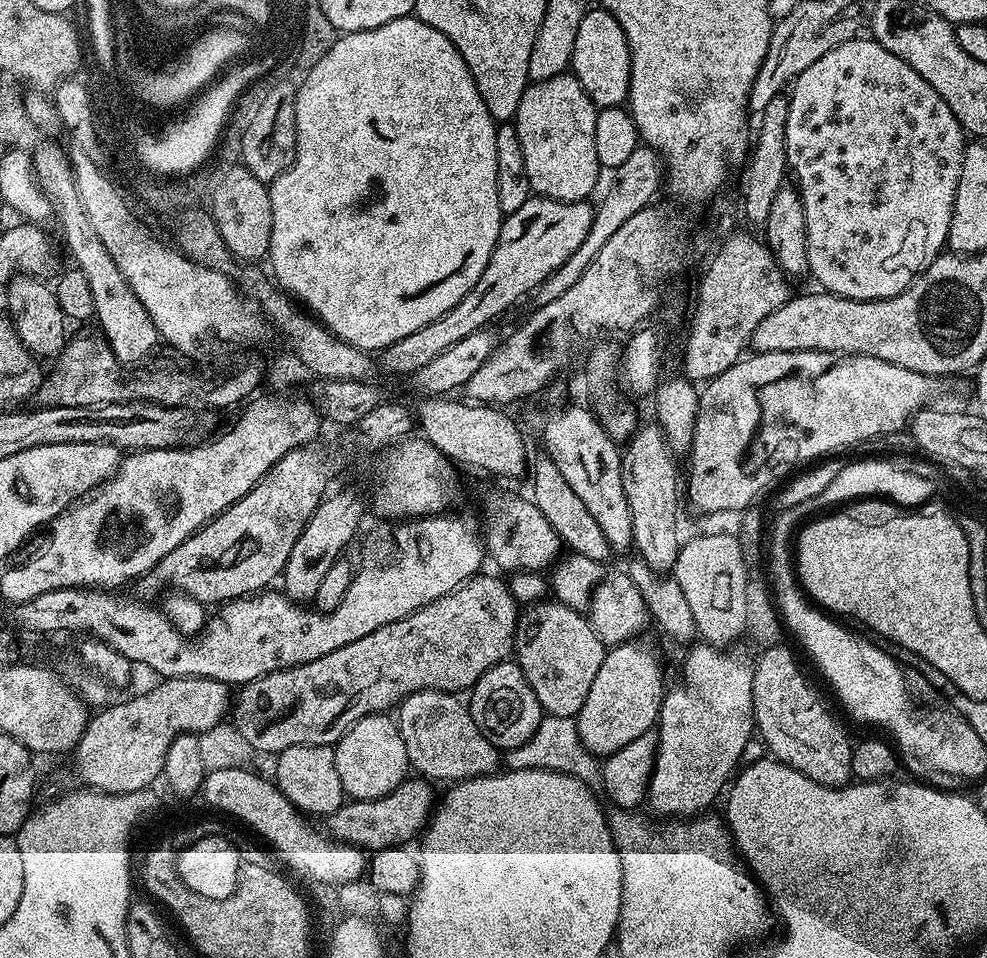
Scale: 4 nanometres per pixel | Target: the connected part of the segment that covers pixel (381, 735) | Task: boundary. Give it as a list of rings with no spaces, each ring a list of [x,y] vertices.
[[[388,714],[367,716],[340,735],[335,745],[334,766],[342,778],[345,797],[353,800],[377,800],[394,790],[409,775],[406,745],[397,721]]]

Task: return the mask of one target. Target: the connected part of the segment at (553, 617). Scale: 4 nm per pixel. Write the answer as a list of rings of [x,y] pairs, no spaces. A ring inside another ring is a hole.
[[[541,602],[529,607],[522,616],[522,631],[514,645],[514,656],[524,672],[526,682],[534,690],[541,709],[549,716],[570,716],[575,718],[582,710],[582,702],[586,702],[586,694],[590,694],[590,685],[598,675],[598,666],[602,666],[602,658],[606,645],[594,634],[587,616],[578,614],[570,606],[559,602]]]

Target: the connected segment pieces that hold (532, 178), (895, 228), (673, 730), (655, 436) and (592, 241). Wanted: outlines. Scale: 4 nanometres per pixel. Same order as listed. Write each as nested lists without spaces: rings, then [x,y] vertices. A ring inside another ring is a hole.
[[[571,74],[529,83],[522,94],[522,102],[518,102],[514,123],[518,130],[518,142],[522,142],[524,176],[530,182],[535,195],[562,202],[578,202],[591,197],[590,194],[602,175],[598,150],[594,150],[594,122],[597,111],[586,90],[582,90],[580,83]]]
[[[857,38],[834,46],[830,54],[822,54],[814,66],[806,66],[802,74],[790,85],[788,96],[788,117],[786,118],[786,158],[788,171],[802,198],[802,210],[806,214],[806,250],[808,251],[808,271],[811,279],[816,279],[821,289],[834,296],[851,300],[885,300],[902,294],[916,281],[916,277],[945,251],[950,230],[950,218],[954,198],[958,190],[958,178],[962,170],[962,158],[966,147],[966,133],[960,127],[958,118],[942,102],[938,90],[914,70],[898,54],[890,54],[886,46],[871,38]]]
[[[703,642],[693,643],[687,652],[684,681],[677,688],[667,689],[664,705],[660,708],[660,745],[656,751],[656,765],[648,783],[646,797],[647,807],[652,807],[660,818],[692,818],[707,813],[716,795],[725,791],[726,785],[741,767],[748,739],[754,736],[756,728],[755,707],[752,704],[753,669],[750,664],[731,656],[731,651]]]
[[[649,422],[648,425],[637,427],[631,440],[627,441],[622,452],[624,461],[624,489],[626,490],[626,502],[630,502],[630,518],[634,522],[632,531],[632,543],[634,552],[651,566],[655,572],[661,574],[671,573],[673,564],[676,563],[680,553],[682,535],[680,536],[680,500],[682,504],[682,476],[676,473],[676,460],[668,439],[664,437],[664,431],[659,424]]]
[[[641,146],[634,150],[634,154],[630,154],[630,158],[626,158],[626,162],[622,162],[622,166],[618,166],[612,173],[612,185],[608,188],[608,193],[604,196],[604,201],[599,205],[595,205],[592,214],[592,225],[590,226],[590,234],[586,234],[586,242],[582,242],[582,246],[578,246],[578,250],[574,250],[574,254],[570,254],[570,258],[566,258],[566,262],[562,262],[562,266],[558,266],[558,270],[554,270],[554,274],[550,274],[531,293],[531,303],[540,307],[549,302],[554,302],[554,298],[562,298],[562,294],[566,294],[566,290],[570,290],[570,286],[574,286],[574,282],[578,282],[578,278],[582,278],[582,274],[586,274],[586,266],[590,266],[590,262],[594,262],[594,258],[598,258],[598,250],[602,250],[602,246],[606,246],[606,242],[610,242],[610,237],[618,231],[626,221],[634,218],[634,214],[638,214],[638,210],[649,207],[653,203],[652,200],[656,196],[656,191],[661,191],[662,181],[666,176],[666,169],[662,163],[662,157],[659,152],[647,146]]]

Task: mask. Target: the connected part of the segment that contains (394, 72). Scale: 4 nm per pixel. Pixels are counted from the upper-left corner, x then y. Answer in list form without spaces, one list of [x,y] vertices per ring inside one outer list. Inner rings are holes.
[[[412,14],[370,30],[343,33],[299,81],[294,122],[294,162],[277,180],[268,184],[272,229],[266,260],[272,263],[271,275],[275,283],[289,297],[299,301],[337,340],[345,340],[369,354],[379,353],[398,342],[398,338],[406,338],[406,334],[414,334],[414,330],[422,330],[422,326],[430,326],[430,322],[454,310],[454,306],[470,294],[478,278],[482,278],[482,270],[486,270],[486,262],[490,262],[502,223],[498,206],[498,150],[494,146],[498,124],[490,110],[486,110],[486,102],[482,102],[482,94],[478,94],[478,86],[454,42]]]

